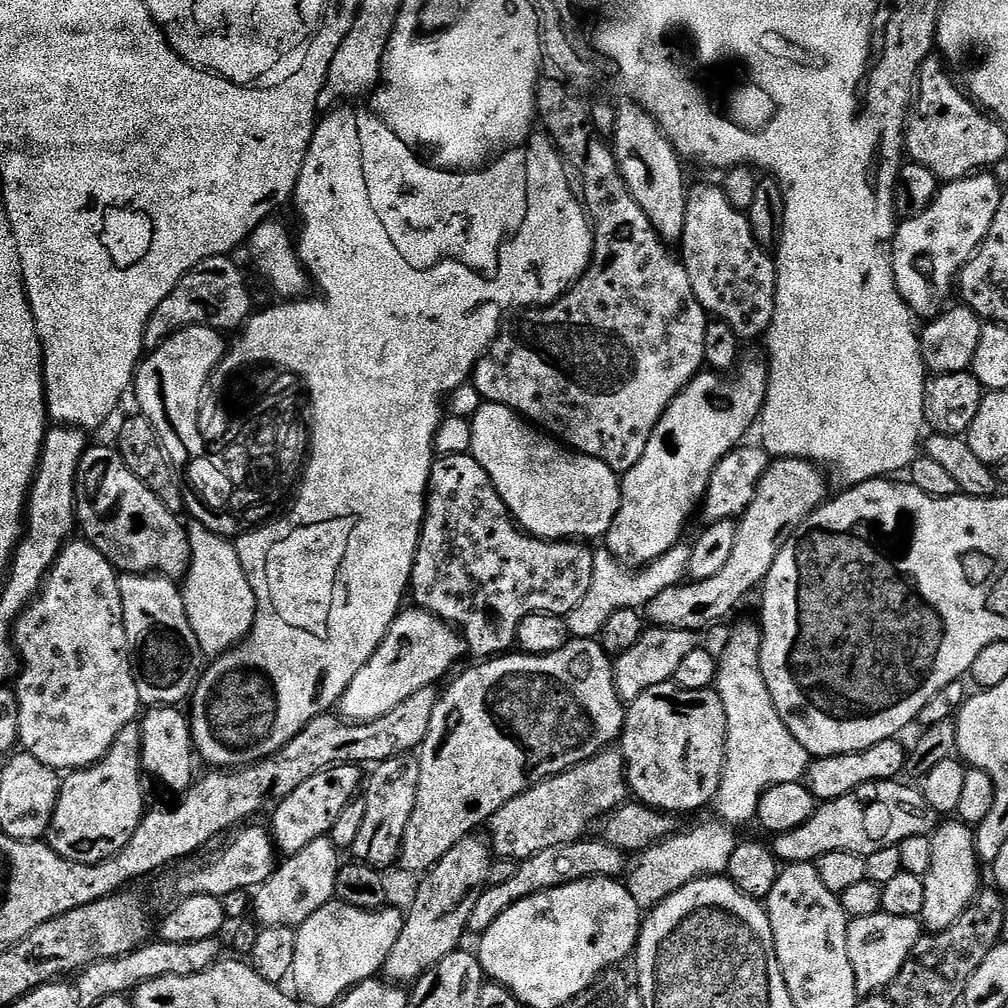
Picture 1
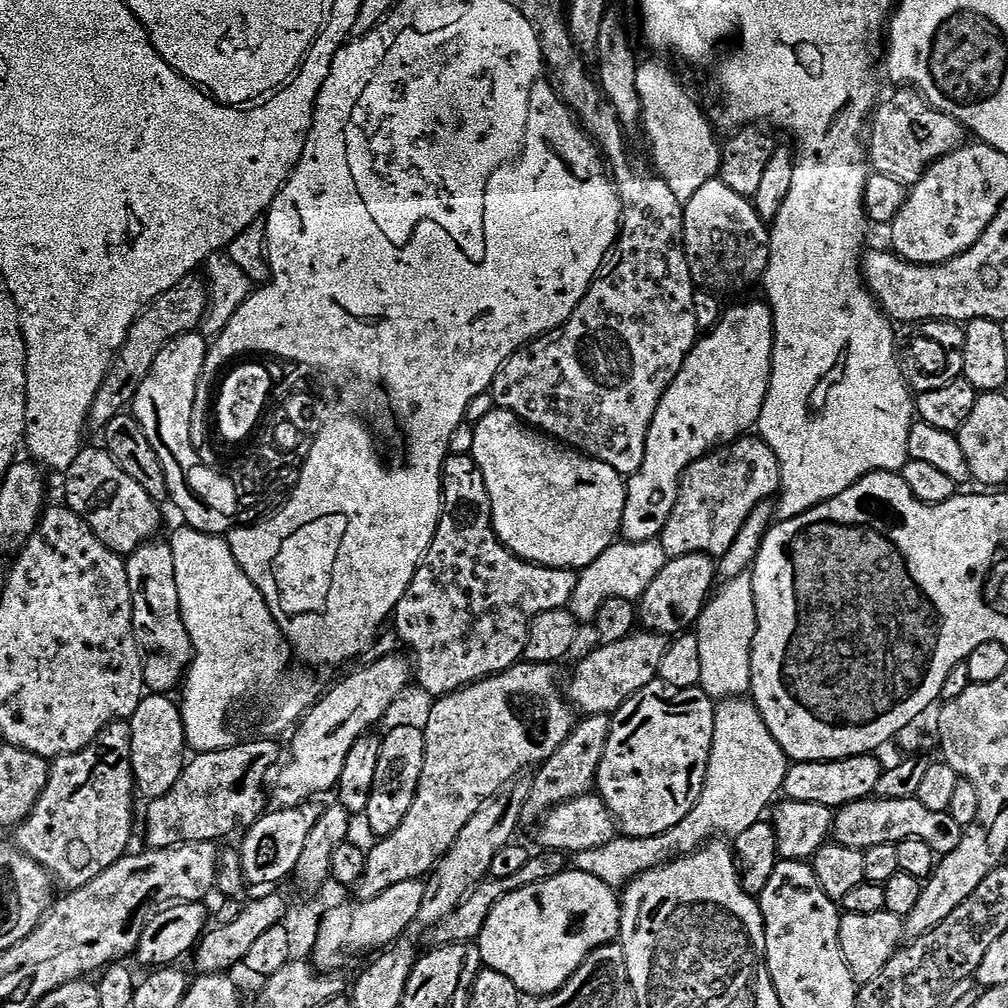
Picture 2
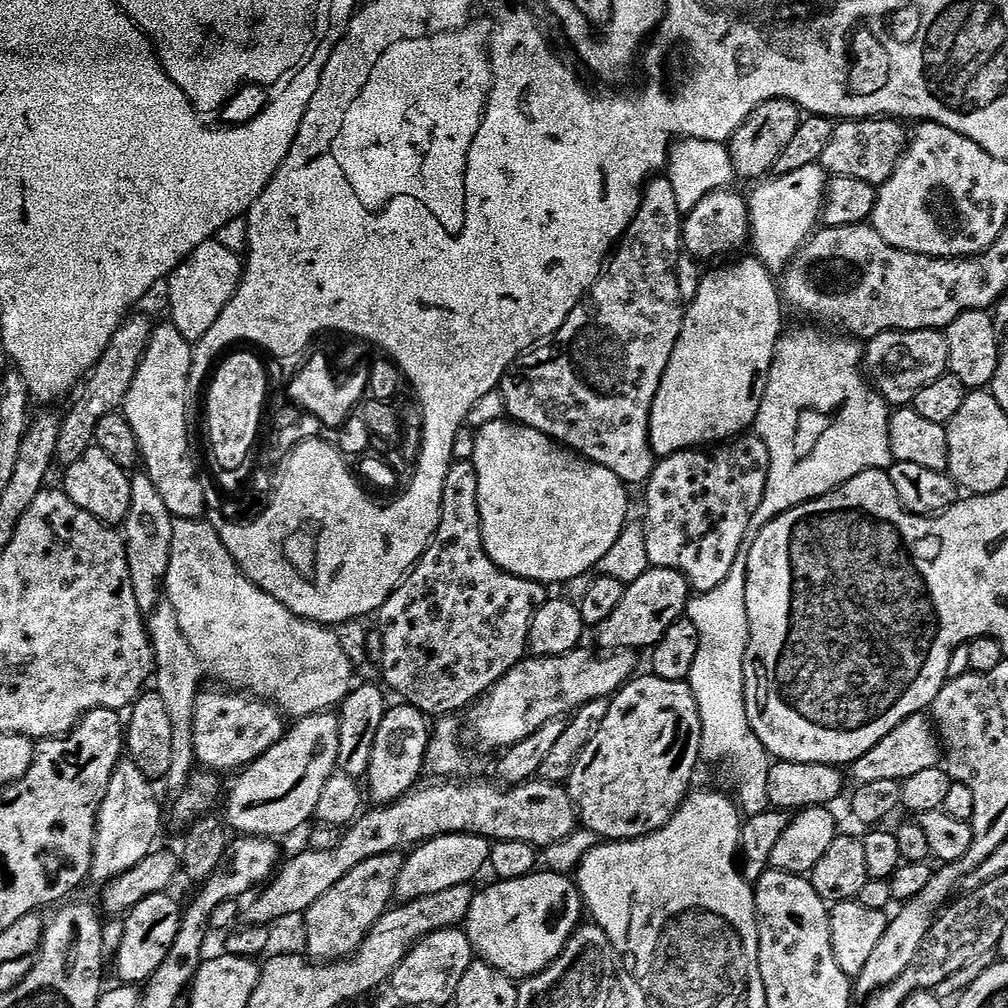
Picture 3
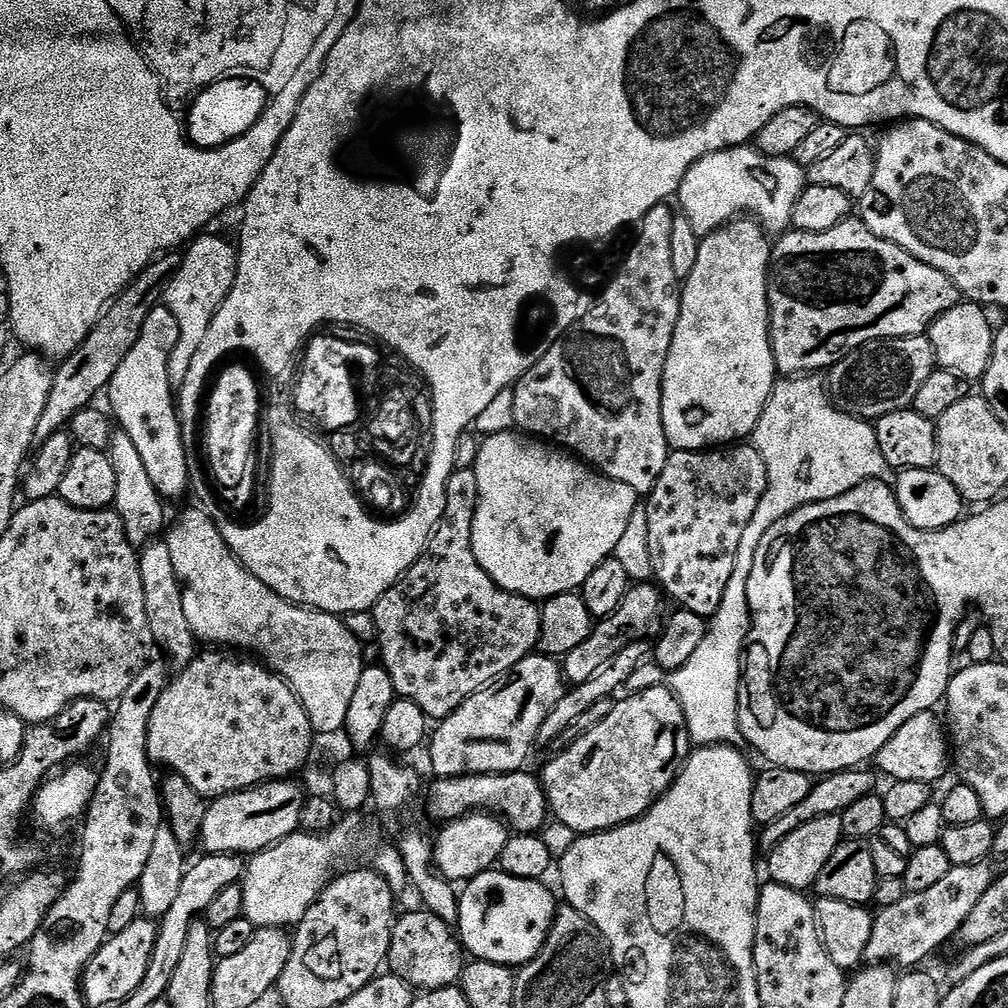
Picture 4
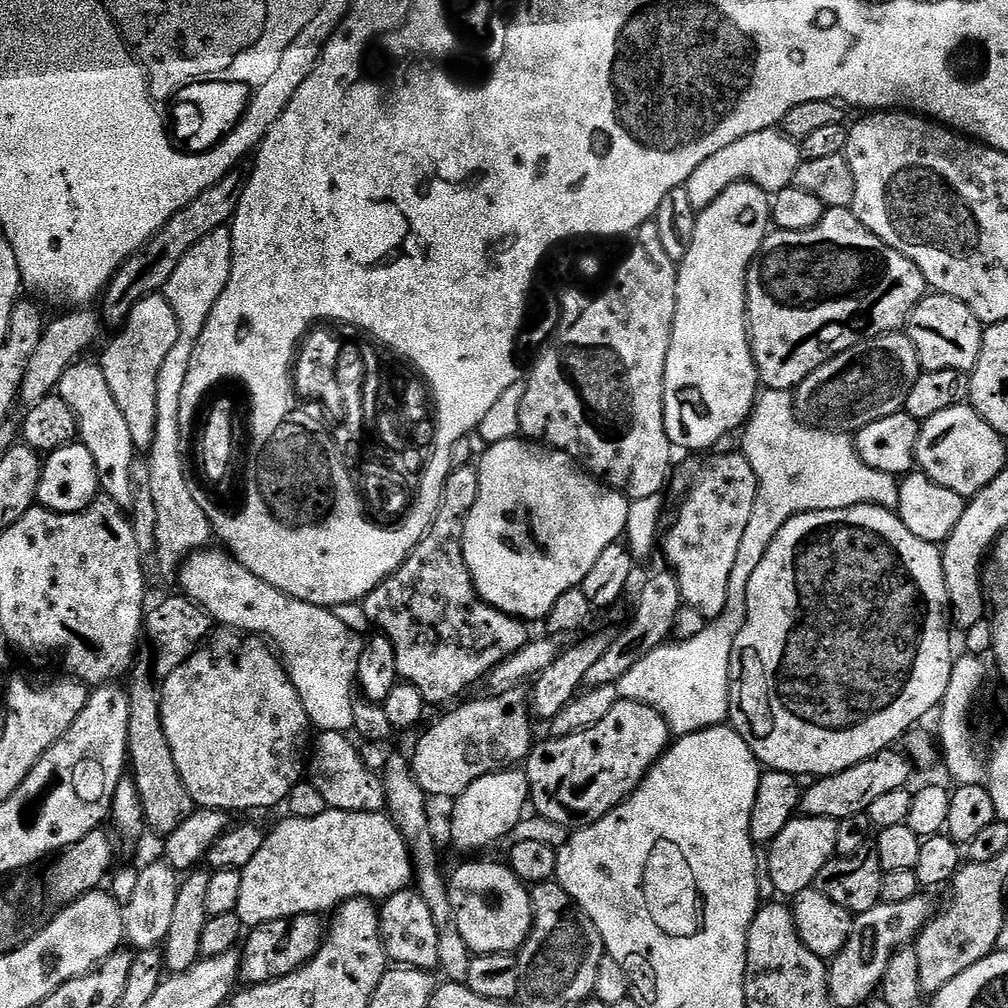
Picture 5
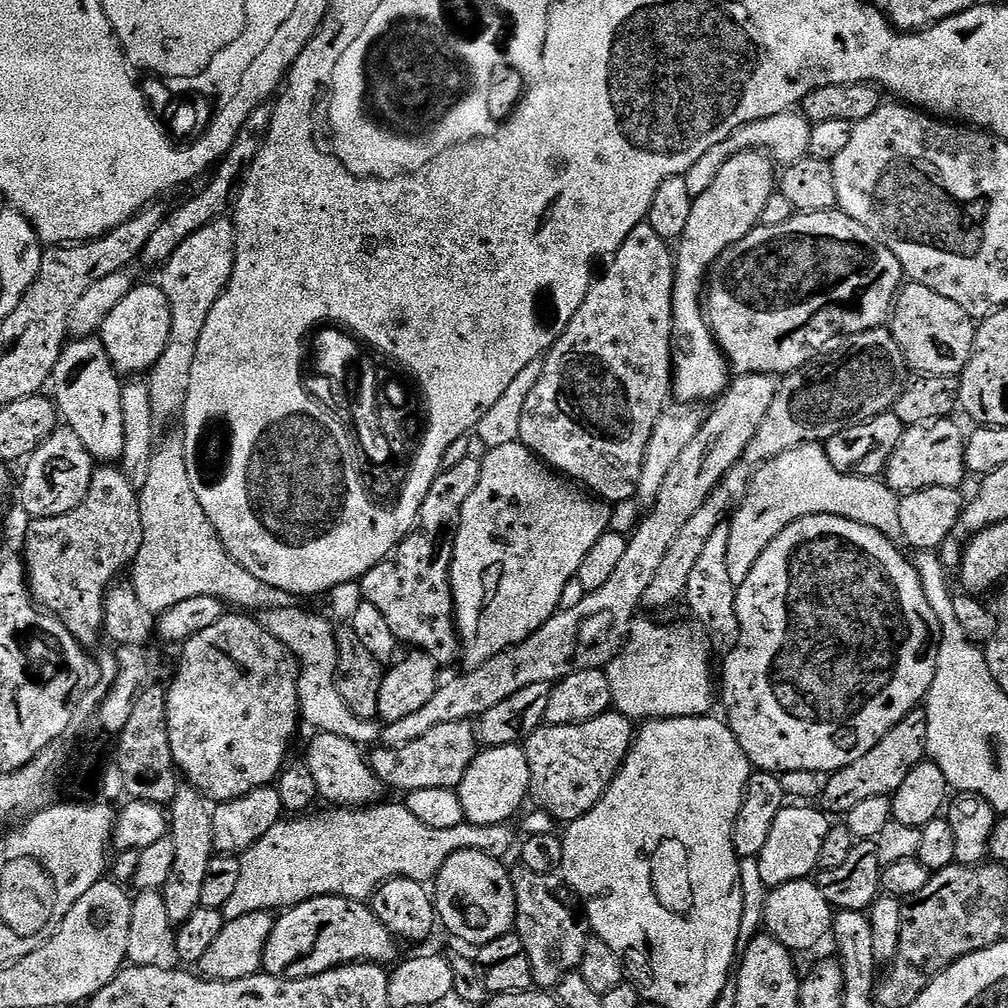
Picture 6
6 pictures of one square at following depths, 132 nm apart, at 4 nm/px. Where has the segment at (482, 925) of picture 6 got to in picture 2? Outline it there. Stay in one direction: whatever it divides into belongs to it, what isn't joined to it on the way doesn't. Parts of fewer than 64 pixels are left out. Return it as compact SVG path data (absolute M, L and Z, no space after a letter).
M565 870L549 880L506 894L490 910L478 937L478 956L483 967L506 974L525 997L549 996L565 984L581 962L596 948L613 943L620 934L622 904L617 893L594 874Z

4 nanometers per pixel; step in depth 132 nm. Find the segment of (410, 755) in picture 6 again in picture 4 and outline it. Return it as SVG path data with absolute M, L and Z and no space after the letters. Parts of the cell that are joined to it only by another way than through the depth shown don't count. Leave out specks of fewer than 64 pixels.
M543 654L527 656L439 721L427 741L428 760L437 777L481 776L487 772L518 772L537 747L536 735L546 722L546 714L554 710L554 702L562 698L566 681L553 657Z

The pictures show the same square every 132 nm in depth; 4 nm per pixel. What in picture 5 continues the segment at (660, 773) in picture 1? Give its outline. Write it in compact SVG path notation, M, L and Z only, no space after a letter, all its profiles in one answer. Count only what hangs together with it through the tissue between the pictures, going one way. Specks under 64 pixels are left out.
M621 698L602 722L590 726L585 732L547 739L533 747L526 761L531 807L539 815L550 818L550 822L583 826L593 820L601 820L636 791L646 774L667 752L670 733L666 718L658 714L658 710L642 702Z

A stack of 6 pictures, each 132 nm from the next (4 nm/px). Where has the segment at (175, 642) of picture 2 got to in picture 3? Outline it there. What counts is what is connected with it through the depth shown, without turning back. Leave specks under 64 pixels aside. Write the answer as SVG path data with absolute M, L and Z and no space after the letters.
M147 474L131 477L130 510L122 525L122 535L127 546L127 565L130 566L131 584L140 611L150 614L162 599L163 582L168 573L170 547L174 538L173 517L158 494L158 486L150 482Z

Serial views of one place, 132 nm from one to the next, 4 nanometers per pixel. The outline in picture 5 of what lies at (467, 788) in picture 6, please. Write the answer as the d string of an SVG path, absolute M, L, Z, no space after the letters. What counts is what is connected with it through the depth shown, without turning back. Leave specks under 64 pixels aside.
M516 766L502 772L487 772L462 795L455 797L453 804L456 804L452 808L453 842L464 852L483 853L480 852L483 848L498 843L503 836L511 837L514 826L518 826L518 822L524 819L530 804L528 773Z

